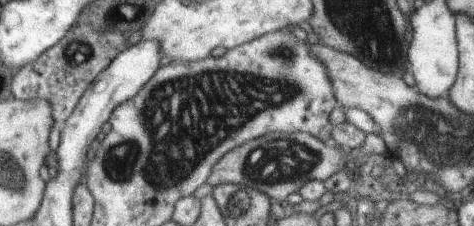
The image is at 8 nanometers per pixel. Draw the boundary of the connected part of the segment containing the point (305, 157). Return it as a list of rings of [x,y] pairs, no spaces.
[[[270,132],[259,138],[251,139],[250,143],[236,146],[234,151],[227,151],[208,175],[207,183],[212,188],[218,184],[244,185],[253,187],[268,199],[280,202],[290,193],[296,193],[306,181],[328,180],[348,161],[370,154],[383,155],[387,151],[382,137],[377,132],[367,133],[359,149],[348,150],[341,146],[326,145],[306,132]]]

